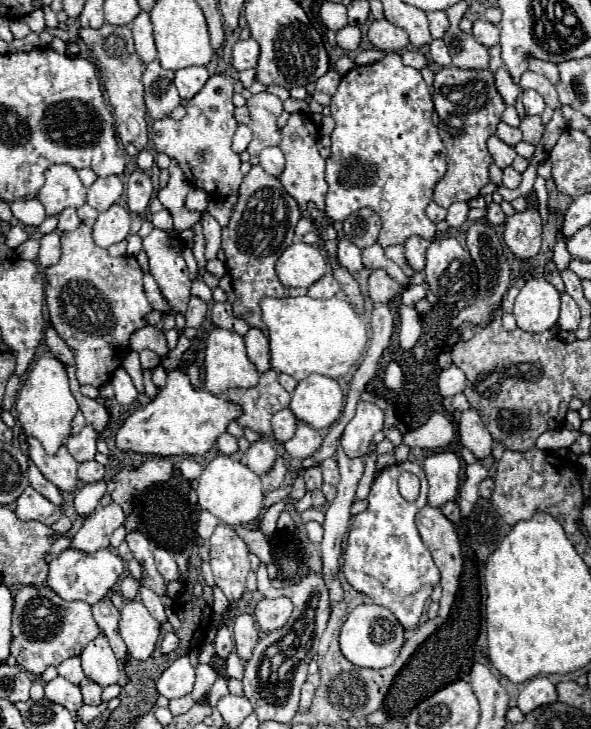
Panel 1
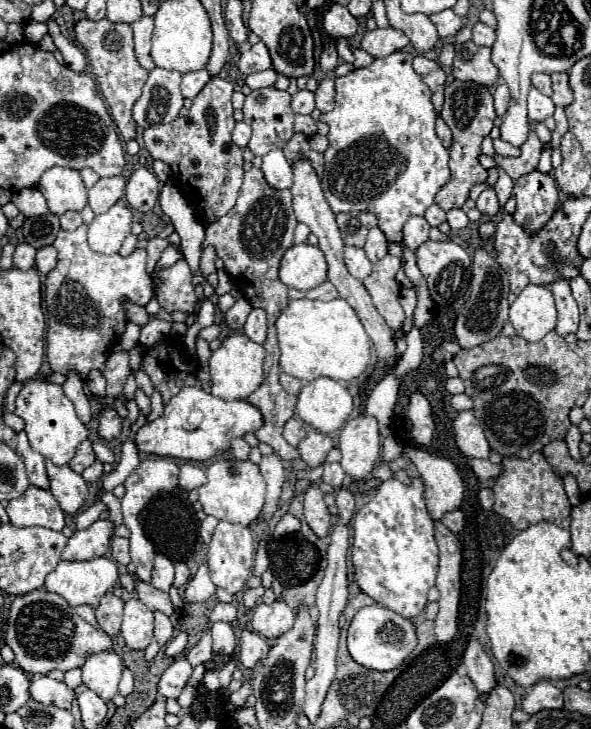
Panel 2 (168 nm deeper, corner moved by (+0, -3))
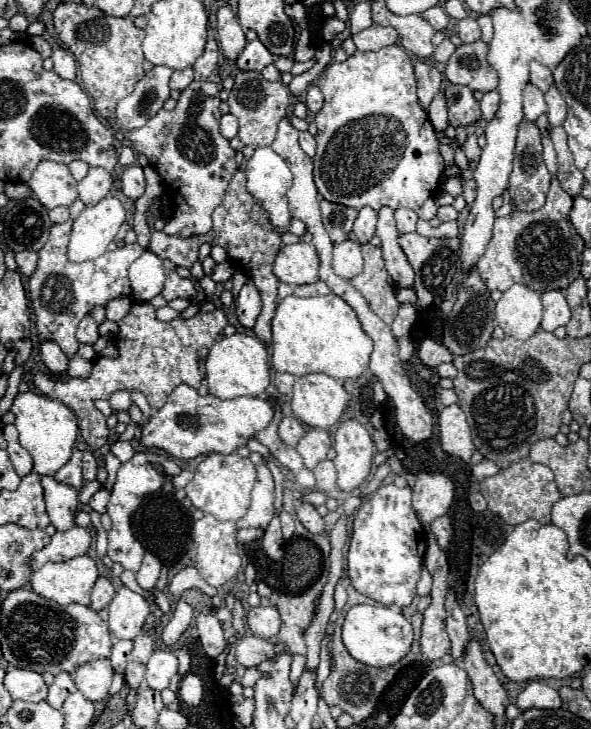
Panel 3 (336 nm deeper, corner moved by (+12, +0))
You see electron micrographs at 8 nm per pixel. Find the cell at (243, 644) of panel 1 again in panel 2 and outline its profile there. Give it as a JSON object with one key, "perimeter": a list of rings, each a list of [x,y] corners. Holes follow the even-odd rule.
{"perimeter":[[[242,629],[240,633],[240,651],[238,651],[238,659],[244,667],[252,669],[266,653],[268,653],[270,645],[266,643],[266,639],[262,639],[258,633]]]}

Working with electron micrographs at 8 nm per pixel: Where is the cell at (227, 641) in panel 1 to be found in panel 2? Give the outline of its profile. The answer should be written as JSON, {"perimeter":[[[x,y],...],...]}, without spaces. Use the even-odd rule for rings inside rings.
{"perimeter":[[[214,623],[212,625],[212,639],[214,639],[214,651],[222,655],[232,655],[236,649],[236,633],[230,623]]]}

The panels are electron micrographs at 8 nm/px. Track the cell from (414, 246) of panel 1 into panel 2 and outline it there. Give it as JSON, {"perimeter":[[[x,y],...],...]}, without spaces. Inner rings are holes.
{"perimeter":[[[410,217],[404,225],[404,245],[410,251],[416,251],[416,247],[428,241],[428,229],[430,225],[424,217]]]}

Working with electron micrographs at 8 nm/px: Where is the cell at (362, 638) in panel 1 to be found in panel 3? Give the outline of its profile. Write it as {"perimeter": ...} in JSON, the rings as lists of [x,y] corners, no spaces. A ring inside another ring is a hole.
{"perimeter":[[[384,604],[352,606],[342,626],[342,640],[344,640],[346,650],[358,662],[368,664],[368,666],[392,666],[400,662],[410,652],[412,638],[414,638],[412,624],[404,618],[404,614]]]}

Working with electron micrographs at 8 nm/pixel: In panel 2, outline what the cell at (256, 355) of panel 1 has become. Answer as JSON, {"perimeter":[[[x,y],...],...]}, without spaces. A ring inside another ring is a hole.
{"perimeter":[[[252,309],[246,323],[244,323],[244,333],[254,341],[254,343],[264,343],[266,341],[266,313],[264,309]]]}

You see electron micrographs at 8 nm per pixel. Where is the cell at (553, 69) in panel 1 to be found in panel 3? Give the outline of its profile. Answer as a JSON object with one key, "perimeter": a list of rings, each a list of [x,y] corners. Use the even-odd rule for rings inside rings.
{"perimeter":[[[552,86],[546,92],[546,104],[548,104],[548,122],[552,126],[560,126],[566,120],[566,102],[562,100],[556,86]]]}

